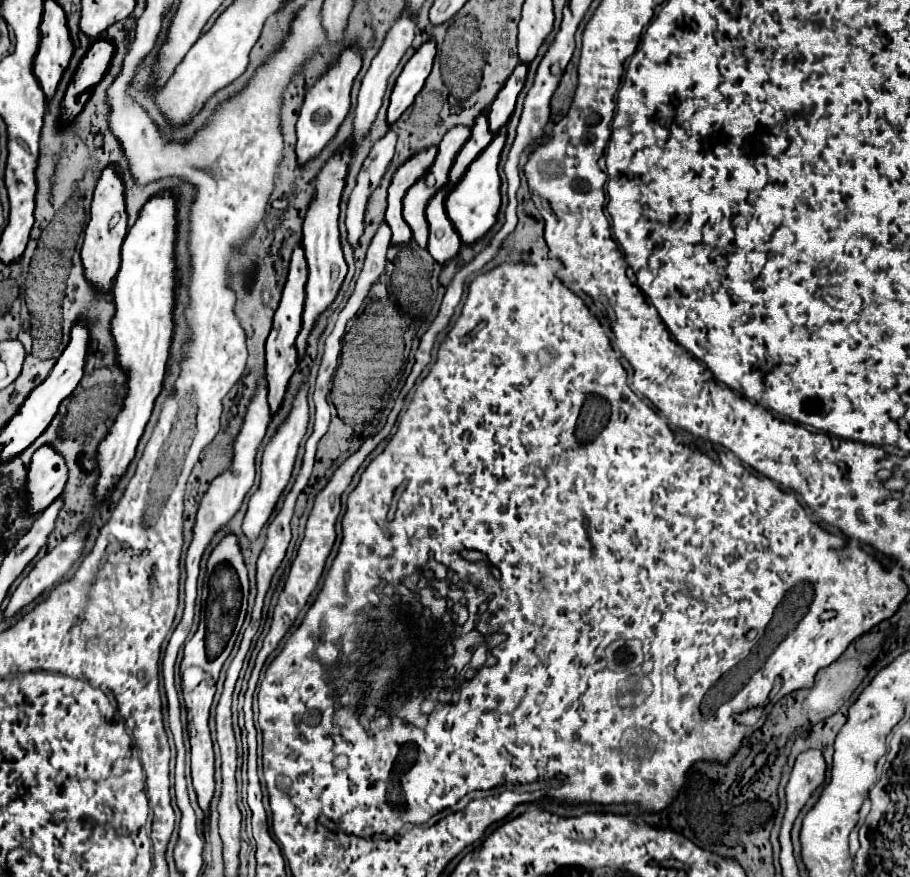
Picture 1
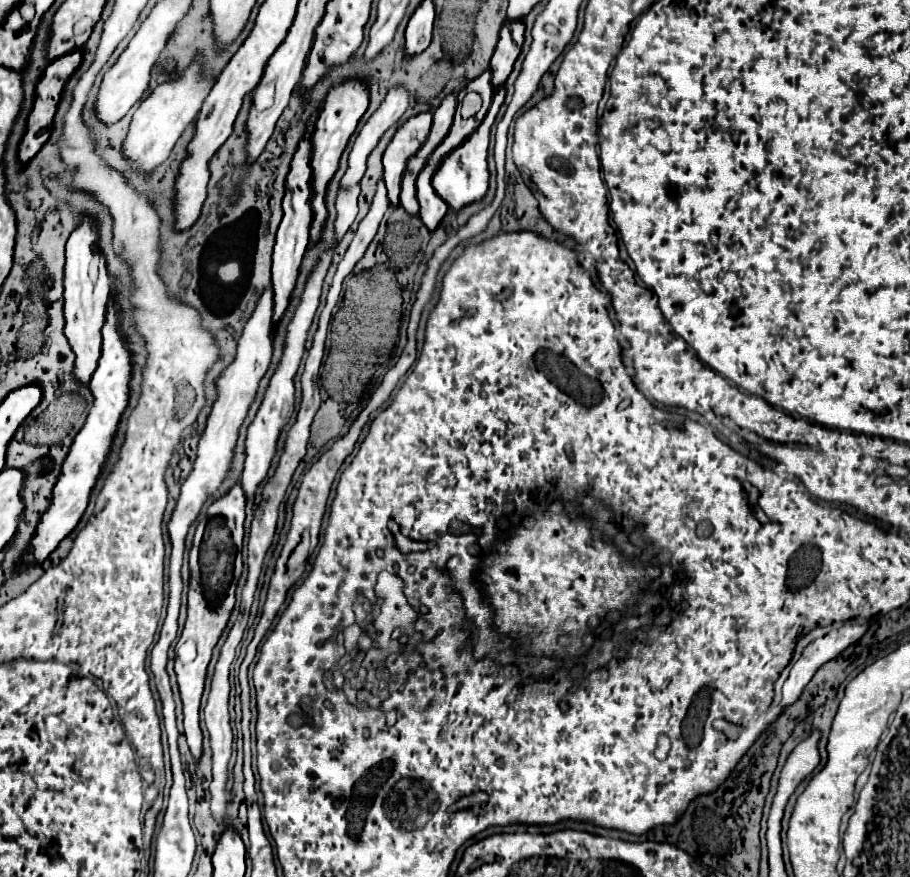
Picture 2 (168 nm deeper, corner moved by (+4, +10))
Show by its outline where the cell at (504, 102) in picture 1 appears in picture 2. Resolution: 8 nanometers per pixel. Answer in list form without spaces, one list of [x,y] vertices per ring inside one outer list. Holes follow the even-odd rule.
[[[505,22],[505,26],[501,28],[501,38],[499,38],[499,44],[495,48],[495,54],[491,58],[491,84],[493,88],[501,88],[511,70],[513,70],[513,64],[517,60],[517,56],[521,54],[521,46],[523,46],[523,36],[525,28],[523,28],[523,22]]]

